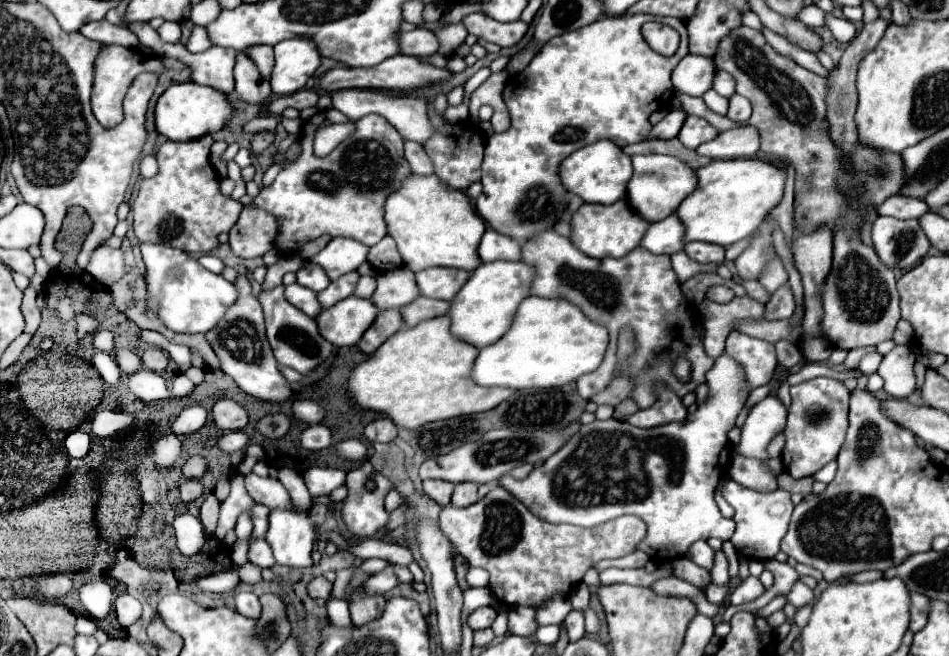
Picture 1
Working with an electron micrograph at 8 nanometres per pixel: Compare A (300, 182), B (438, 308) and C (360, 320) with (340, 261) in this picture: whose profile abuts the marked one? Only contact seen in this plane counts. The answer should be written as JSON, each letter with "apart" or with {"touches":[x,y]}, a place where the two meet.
{"A":{"touches":[353,239]},"B":"apart","C":"apart"}

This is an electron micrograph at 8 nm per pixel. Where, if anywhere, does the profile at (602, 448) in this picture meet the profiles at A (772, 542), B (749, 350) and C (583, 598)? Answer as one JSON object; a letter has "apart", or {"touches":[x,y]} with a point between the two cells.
{"A":{"touches":[735,526]},"B":{"touches":[741,367]},"C":"apart"}

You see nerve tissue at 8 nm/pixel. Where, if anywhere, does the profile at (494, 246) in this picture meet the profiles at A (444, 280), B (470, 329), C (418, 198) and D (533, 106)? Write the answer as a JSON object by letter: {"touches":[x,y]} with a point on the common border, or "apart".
{"A":"apart","B":{"touches":[502,260]},"C":{"touches":[479,244]},"D":{"touches":[504,234]}}

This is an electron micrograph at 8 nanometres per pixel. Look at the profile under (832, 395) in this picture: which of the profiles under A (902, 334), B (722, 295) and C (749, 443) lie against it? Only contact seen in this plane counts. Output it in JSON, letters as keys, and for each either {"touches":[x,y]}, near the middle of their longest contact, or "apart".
{"A":"apart","B":"apart","C":{"touches":[785,420]}}

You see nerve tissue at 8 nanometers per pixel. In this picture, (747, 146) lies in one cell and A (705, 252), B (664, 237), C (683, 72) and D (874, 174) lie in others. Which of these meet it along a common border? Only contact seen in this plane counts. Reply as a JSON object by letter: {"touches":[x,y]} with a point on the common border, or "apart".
{"A":"apart","B":"apart","C":"apart","D":{"touches":[745,126]}}

